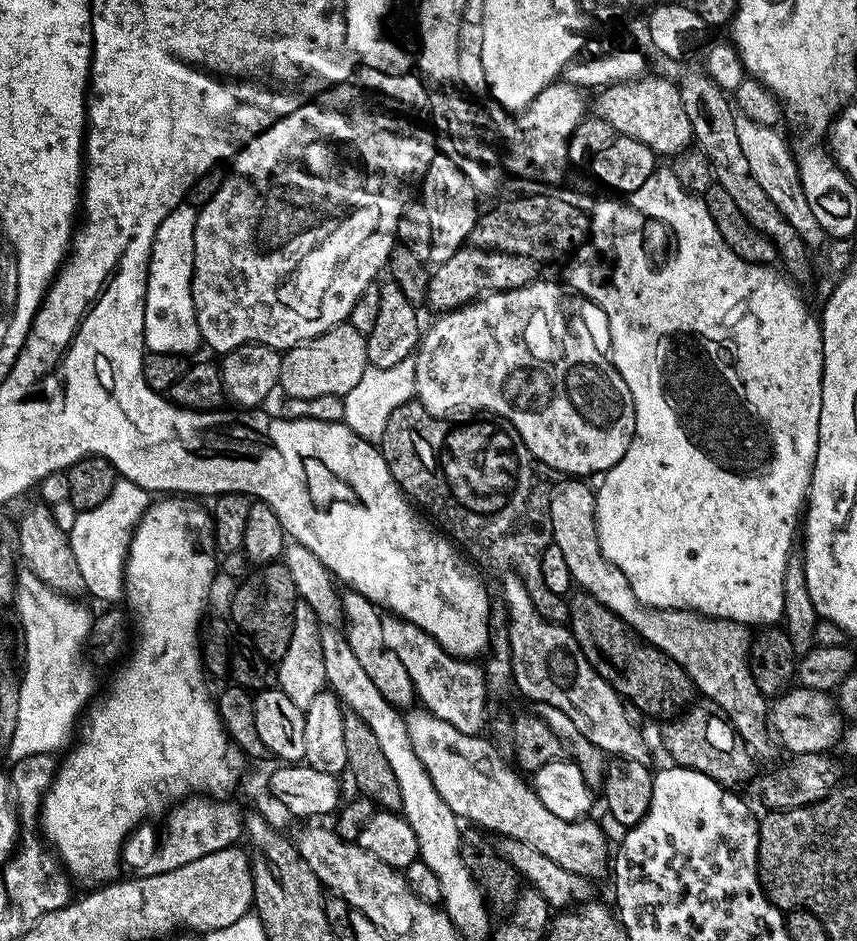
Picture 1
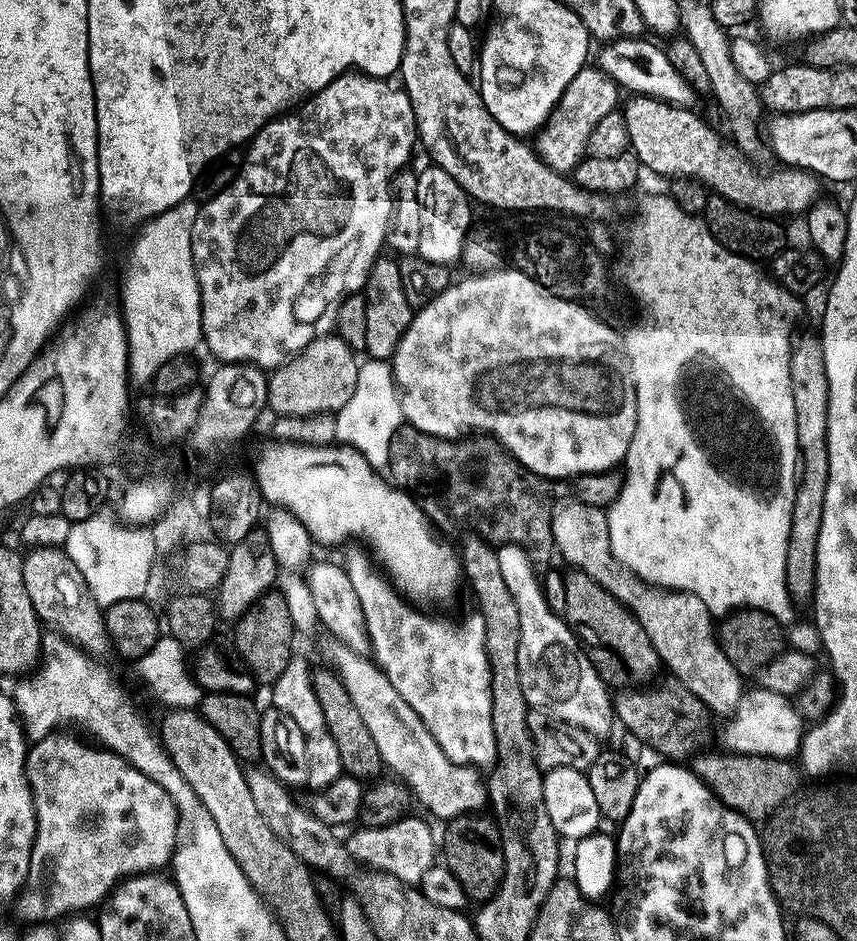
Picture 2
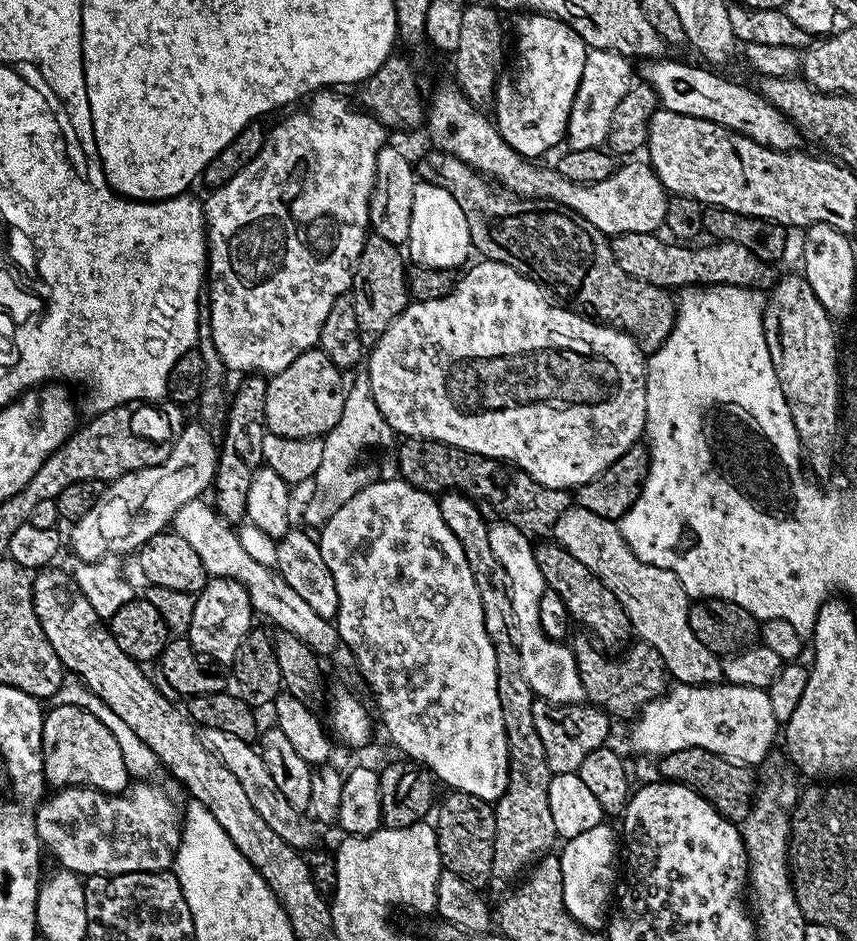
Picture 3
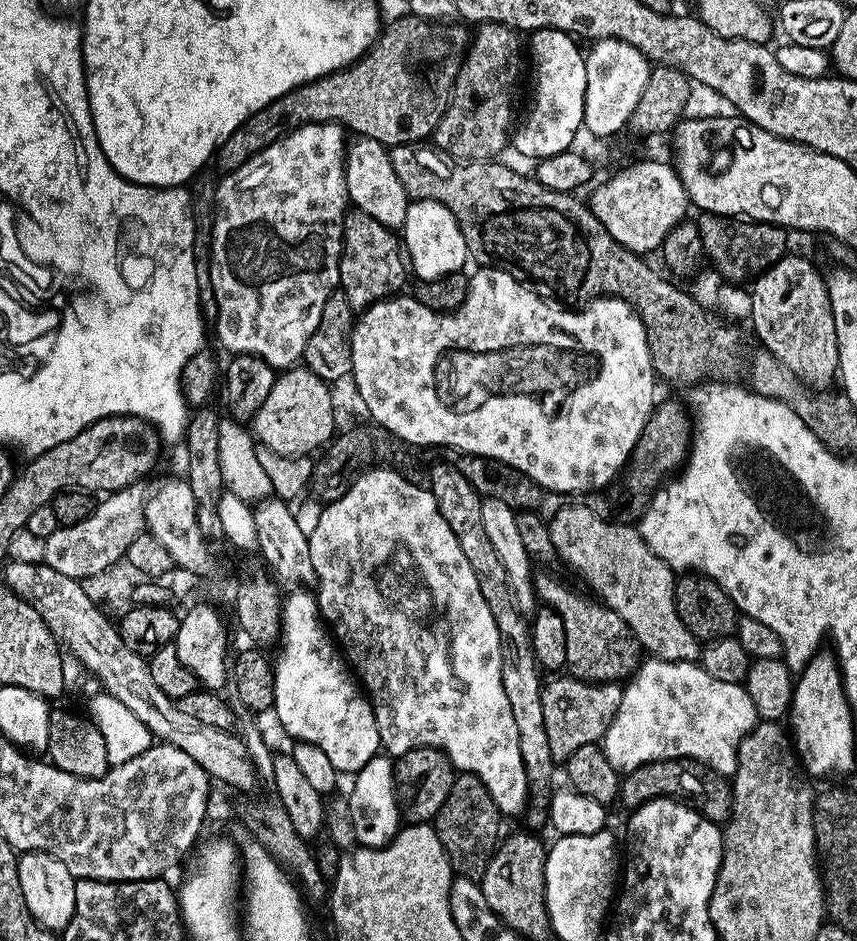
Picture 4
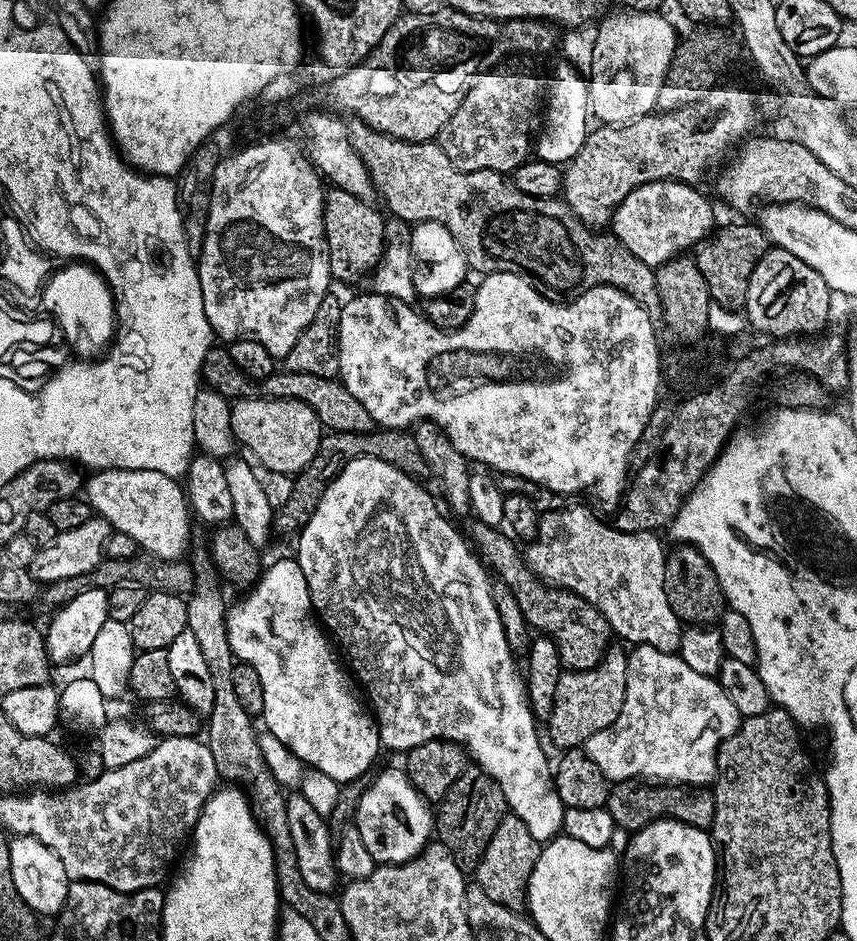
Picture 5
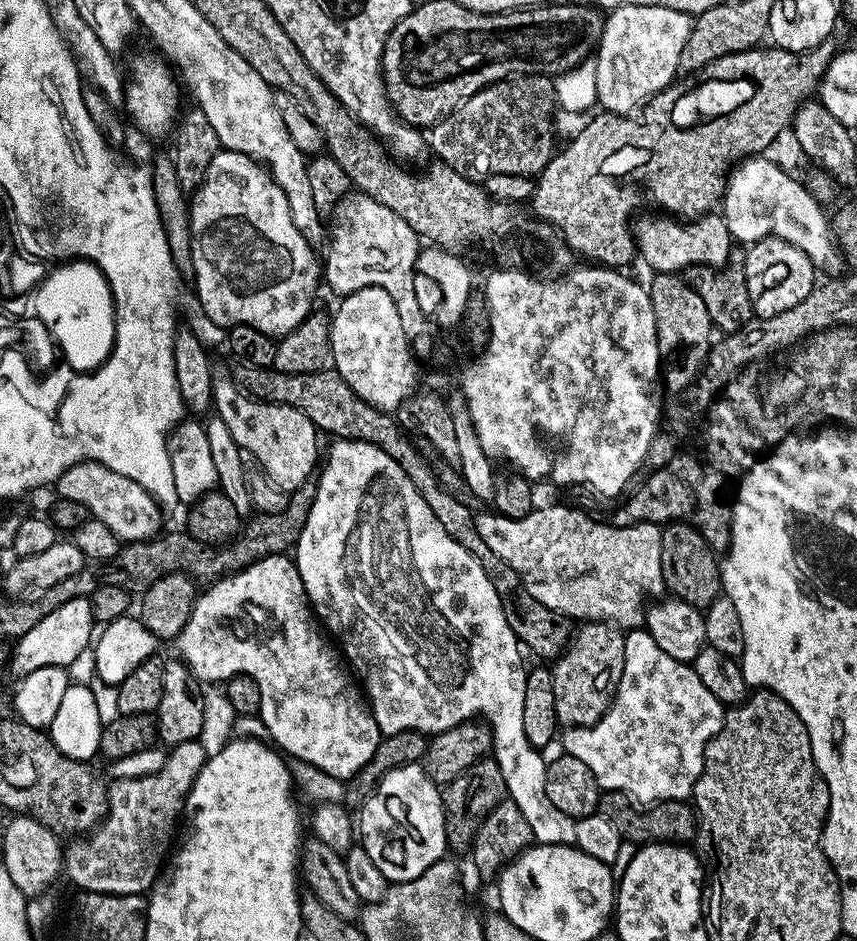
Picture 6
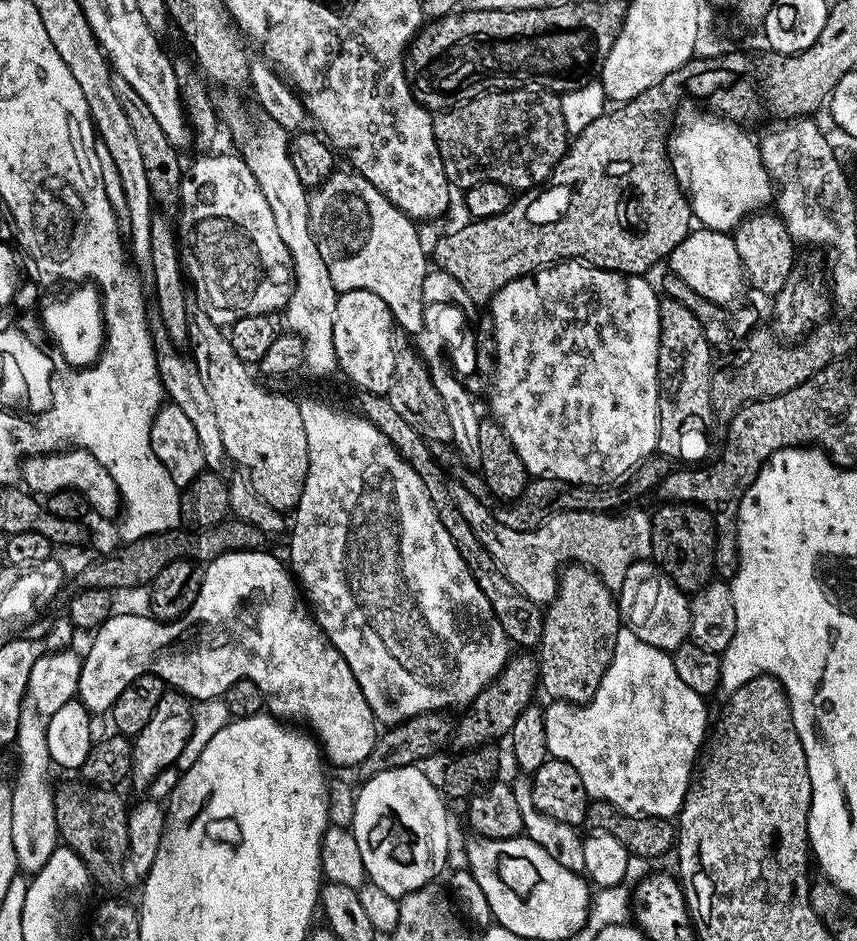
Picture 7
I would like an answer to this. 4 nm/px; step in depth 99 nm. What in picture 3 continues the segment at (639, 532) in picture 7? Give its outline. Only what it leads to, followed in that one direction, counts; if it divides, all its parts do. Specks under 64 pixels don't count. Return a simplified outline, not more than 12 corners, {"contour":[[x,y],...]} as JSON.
{"contour":[[565,507],[554,540],[602,578],[633,633],[681,684],[721,657],[690,630],[690,597],[642,562],[615,519]]}

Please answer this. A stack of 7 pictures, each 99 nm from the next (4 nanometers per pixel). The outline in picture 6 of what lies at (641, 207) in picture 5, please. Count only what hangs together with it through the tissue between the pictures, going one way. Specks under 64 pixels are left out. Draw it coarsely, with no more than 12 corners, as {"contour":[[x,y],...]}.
{"contour":[[641,215],[639,259],[653,273],[728,263],[723,215]]}

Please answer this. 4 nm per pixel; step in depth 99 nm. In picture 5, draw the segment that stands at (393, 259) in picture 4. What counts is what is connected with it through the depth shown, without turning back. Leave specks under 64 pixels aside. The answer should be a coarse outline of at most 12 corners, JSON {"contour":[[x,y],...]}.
{"contour":[[341,188],[324,198],[333,281],[360,280],[384,254],[379,207]]}

